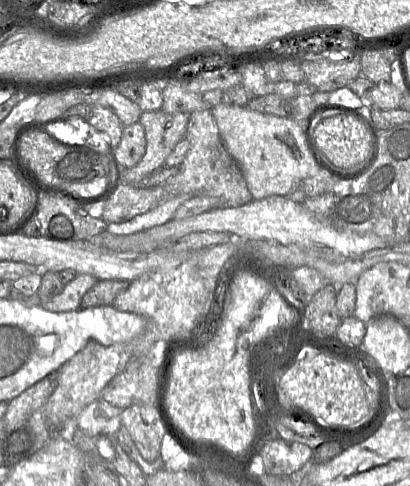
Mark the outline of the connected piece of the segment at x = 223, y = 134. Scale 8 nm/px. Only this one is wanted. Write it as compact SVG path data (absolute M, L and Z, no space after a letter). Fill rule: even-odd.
M234 104L211 108L221 140L241 169L254 200L272 195L287 196L319 169L307 140L305 125L294 118L261 113Z

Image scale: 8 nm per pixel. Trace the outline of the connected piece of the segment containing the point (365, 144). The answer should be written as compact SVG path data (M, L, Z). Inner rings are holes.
M353 114L326 115L314 126L313 137L318 149L327 160L337 168L350 170L357 168L370 159L375 148L373 127Z

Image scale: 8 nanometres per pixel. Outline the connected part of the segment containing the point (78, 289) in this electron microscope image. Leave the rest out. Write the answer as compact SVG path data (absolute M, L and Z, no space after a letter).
M79 274L74 280L65 285L59 295L51 298L49 301L43 301L37 295L23 297L17 293L13 293L12 297L20 299L27 306L39 306L46 311L57 313L70 312L80 308L83 296L98 281L96 277L90 274Z

